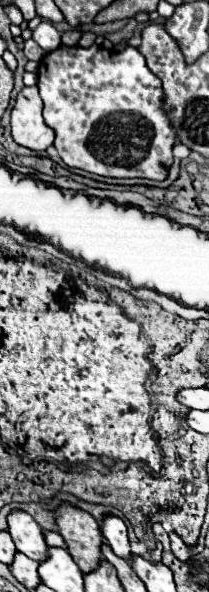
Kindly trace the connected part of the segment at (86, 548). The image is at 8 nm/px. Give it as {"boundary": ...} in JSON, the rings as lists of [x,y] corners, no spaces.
{"boundary":[[[62,505],[56,511],[56,523],[60,529],[60,535],[64,537],[68,545],[68,553],[78,563],[84,575],[96,571],[96,567],[102,561],[102,531],[96,523],[96,519],[72,505]]]}

